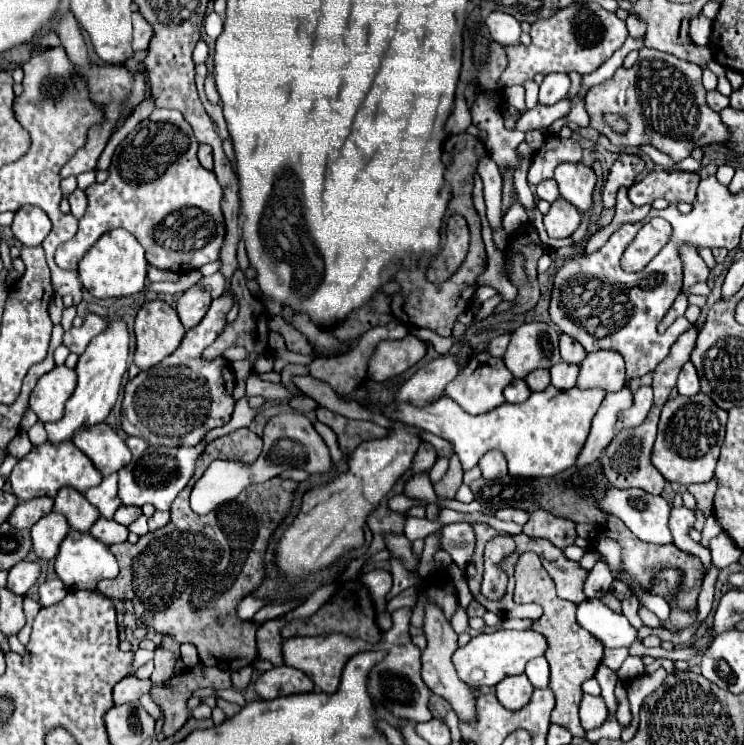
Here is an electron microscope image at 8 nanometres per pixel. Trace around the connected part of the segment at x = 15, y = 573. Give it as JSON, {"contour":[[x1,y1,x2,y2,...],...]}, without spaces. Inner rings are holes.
{"contour":[[19,562,9,570,7,588,19,596,25,596,39,576,39,566,33,562]]}

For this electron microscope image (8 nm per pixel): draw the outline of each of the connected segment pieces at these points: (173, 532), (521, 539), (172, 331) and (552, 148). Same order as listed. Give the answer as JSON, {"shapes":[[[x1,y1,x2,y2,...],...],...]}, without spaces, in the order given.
{"shapes":[[[271,478,263,484,247,486,235,500,225,502,217,510,207,516,199,516,189,508,189,484,179,492,171,506,171,520,167,526,145,534,137,544,123,542,113,544,109,550,117,558,121,572,113,580,101,580,97,590,111,600,129,600,135,608,135,616,147,628,153,628,159,634,171,636,179,644,191,642,199,650,199,658,205,666,219,666,227,672,241,670,255,660,255,632,257,626,249,622,241,622,235,614,235,608,241,598,253,592,263,580,263,554,267,548,267,540,273,530,287,514,291,496,297,484,293,480]],[[525,534,513,536,517,542,517,550,533,550,535,554,539,554,543,568,549,572,549,576,555,580,557,586,557,596,563,600,571,600,575,604,581,604,583,600,587,600,583,584,589,576,589,570,581,568,579,562,569,560,561,548,557,548,555,544,547,542,547,540,539,540,539,538,529,538]],[[161,300,145,302,135,318,137,348,133,362,141,370,153,368,167,358,181,342,185,328,179,322,177,312]],[[547,136,543,146,533,154,527,180,529,184,537,186,541,180,553,178,555,166,561,162,579,162,581,160,581,146,579,142,567,138,561,140,557,136]]]}

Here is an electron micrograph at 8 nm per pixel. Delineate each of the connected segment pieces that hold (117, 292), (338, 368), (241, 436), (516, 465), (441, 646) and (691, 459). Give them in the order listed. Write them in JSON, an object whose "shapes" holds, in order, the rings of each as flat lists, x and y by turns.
{"shapes":[[[111,230,79,262,79,278,95,298,121,298,137,294,145,288,147,258,143,246,127,230]],[[391,320,389,324,385,324,385,326,377,326,377,328,371,328,369,332,365,332,363,334,363,338,361,338,361,342,359,342,359,346,353,350,353,352,349,352,349,354,343,354,343,356,333,356,333,358,315,358,313,362,311,362,311,370,309,370,309,374,313,376,313,378,317,378,317,380,323,380,323,382,327,382,337,394,341,394,341,396,349,396,351,392,355,392,365,380,367,380,367,368,369,368,369,360,371,360,371,356,373,356,373,352,375,352,375,348,377,348,377,344,381,342,381,340,399,340,399,338,405,338,407,336,407,328,405,328,405,324,401,324,399,320]],[[239,428,227,436,215,438,213,442,207,444,207,448,199,456,199,460,195,460,195,476,191,478,191,482,195,482,215,458,255,462,259,454,261,454,261,436,257,436,249,428]],[[547,386,543,392,533,392,529,400,521,404,505,402,503,406,479,416,467,414,449,396,443,396,435,404,429,404,425,408,415,408,411,404,389,404,383,408,383,412,385,416,403,420,411,426,423,428,435,436,449,440,455,446,455,454,459,456,463,470,477,466,481,456,489,450,499,450,507,458,511,476,539,478,555,476,575,464,589,436,591,420,599,410,603,398,605,392,599,388,557,390,553,386]],[[427,604,427,608,425,608,425,628,423,630,425,630,425,636,429,642,427,648,423,650,423,658,421,658,423,660,423,670,421,670,423,682,429,686,431,692,435,692,451,702,459,720,467,720,467,722,475,720,475,700,469,692,469,686,457,678,455,666,451,662,451,656,457,650,457,634,451,628,449,620,443,616,443,612,435,604]],[[703,392,667,400,659,420,659,434,651,452,653,466,665,476,665,480,683,486,711,480,723,446,725,426,727,412,723,408,717,408,717,404,711,402,711,398]]]}

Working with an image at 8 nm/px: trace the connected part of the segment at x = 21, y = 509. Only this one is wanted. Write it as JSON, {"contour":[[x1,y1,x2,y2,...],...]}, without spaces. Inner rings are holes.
{"contour":[[33,498,19,502,9,516,9,524,15,528,31,528,39,518,47,516,53,508,53,498]]}

